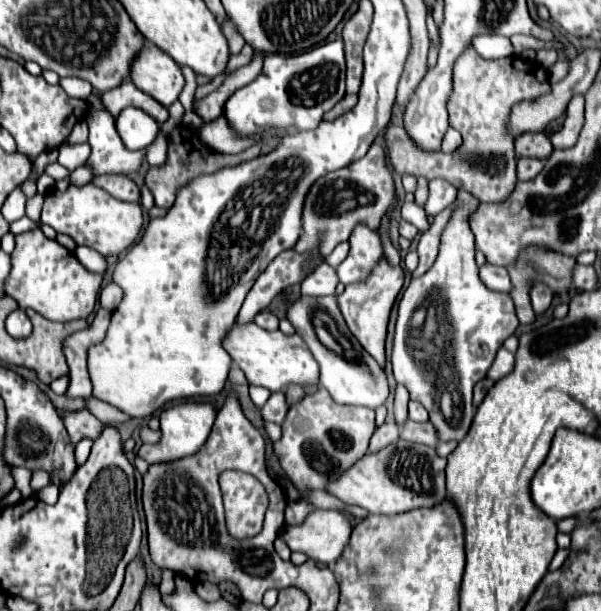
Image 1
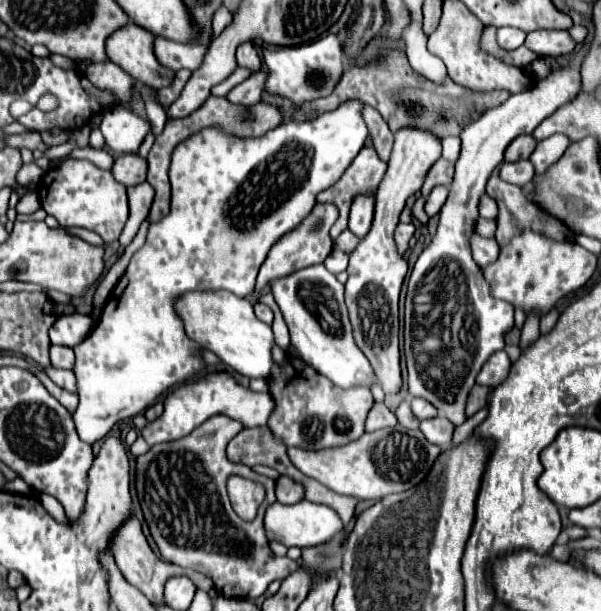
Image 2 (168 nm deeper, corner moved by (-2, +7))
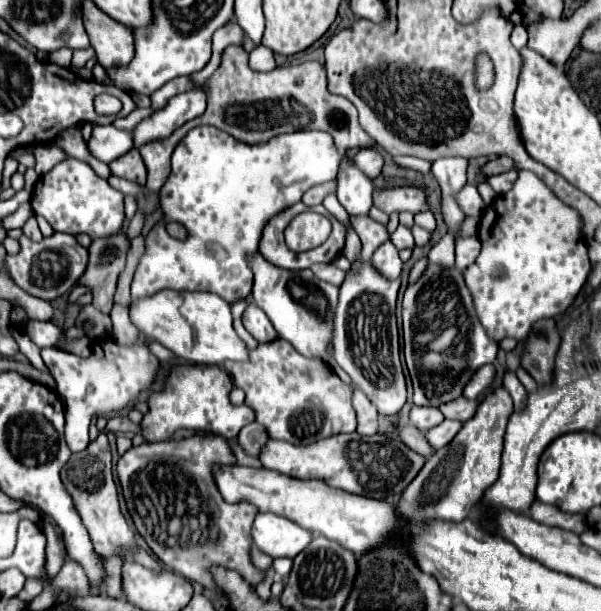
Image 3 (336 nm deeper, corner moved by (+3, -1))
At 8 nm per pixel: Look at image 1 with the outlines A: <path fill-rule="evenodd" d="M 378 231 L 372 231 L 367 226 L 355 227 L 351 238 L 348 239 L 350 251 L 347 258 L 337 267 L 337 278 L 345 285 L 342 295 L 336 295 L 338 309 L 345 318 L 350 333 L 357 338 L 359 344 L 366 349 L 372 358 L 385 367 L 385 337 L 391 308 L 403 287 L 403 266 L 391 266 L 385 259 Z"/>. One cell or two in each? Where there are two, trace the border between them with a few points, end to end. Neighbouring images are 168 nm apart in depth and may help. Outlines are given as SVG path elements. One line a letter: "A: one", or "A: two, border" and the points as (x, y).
A: two, border (384, 258), (370, 272), (369, 277), (364, 282), (349, 283), (345, 286)

